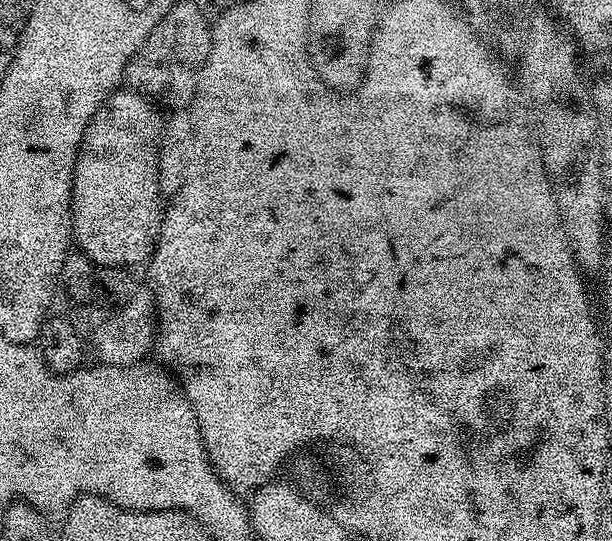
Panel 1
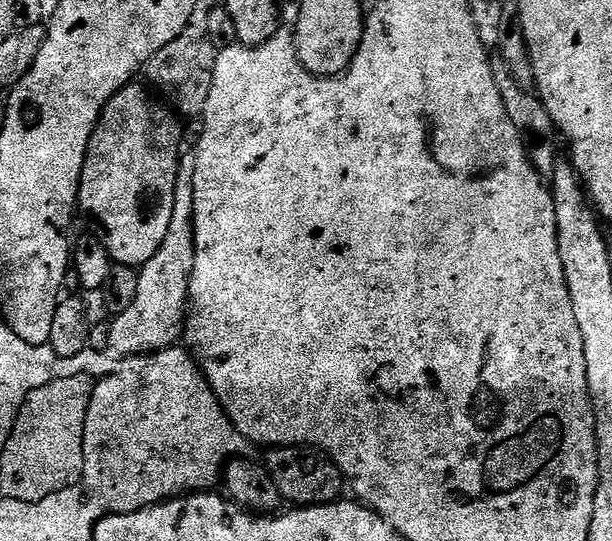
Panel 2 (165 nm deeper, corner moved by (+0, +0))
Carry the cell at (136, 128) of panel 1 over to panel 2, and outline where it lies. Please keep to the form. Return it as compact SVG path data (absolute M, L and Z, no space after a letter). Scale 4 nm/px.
M139 82L127 84L104 108L102 123L88 150L79 207L83 211L85 208L93 222L104 231L102 243L117 265L139 269L148 264L177 223L176 191L180 188L180 147L184 144L184 128L179 124L177 113L164 104L159 104Z

